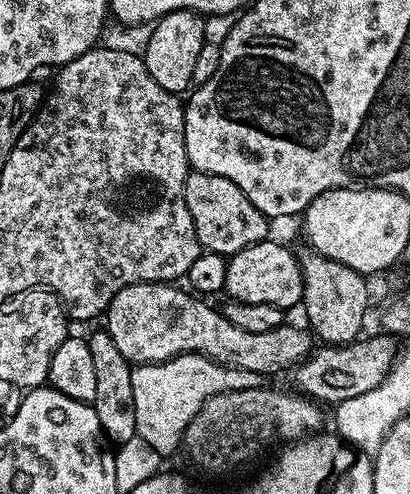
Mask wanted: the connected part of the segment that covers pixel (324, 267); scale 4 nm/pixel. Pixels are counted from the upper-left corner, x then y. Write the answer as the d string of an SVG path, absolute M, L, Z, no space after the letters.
M316 252L301 254L301 275L303 276L303 296L305 314L309 317L308 329L322 343L331 346L348 346L362 337L365 313L369 310L369 286L366 275L347 268L345 264L333 262Z

